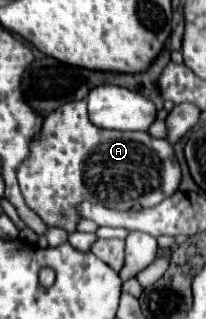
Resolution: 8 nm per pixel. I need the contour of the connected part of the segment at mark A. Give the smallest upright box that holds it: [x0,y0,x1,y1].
[16,99,182,233]

